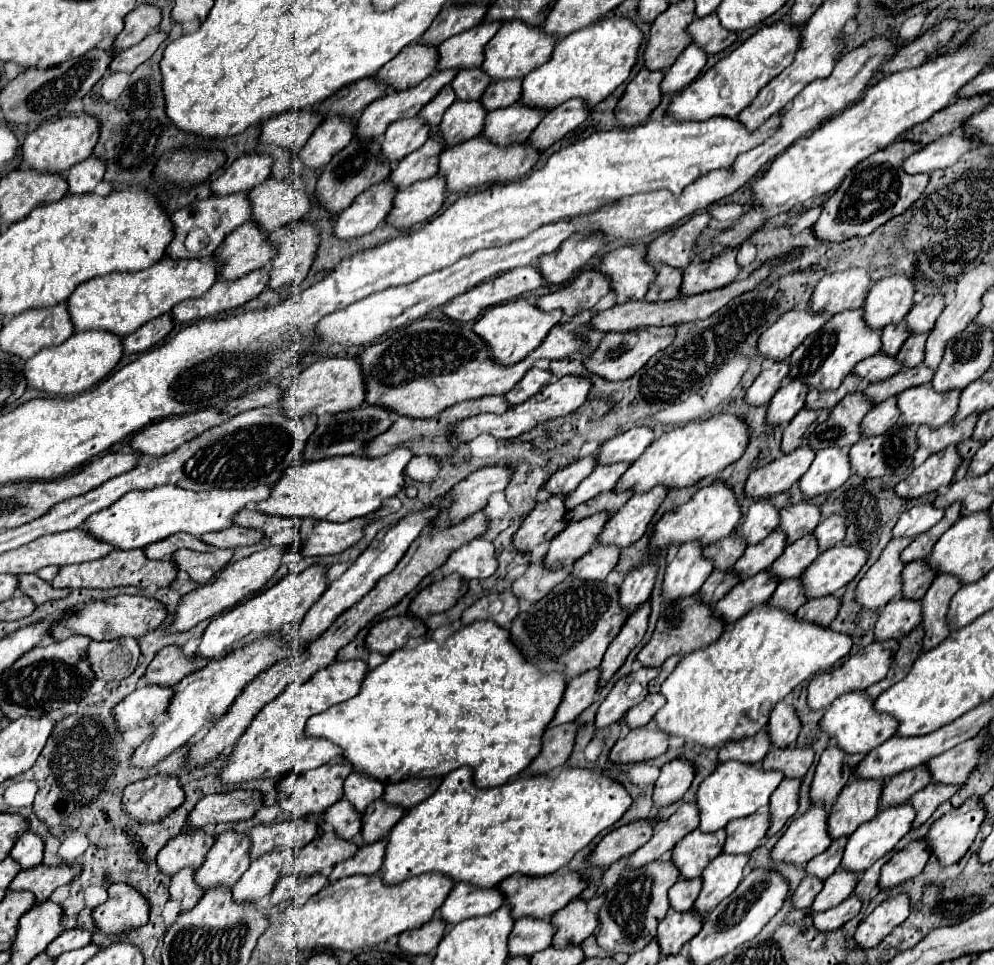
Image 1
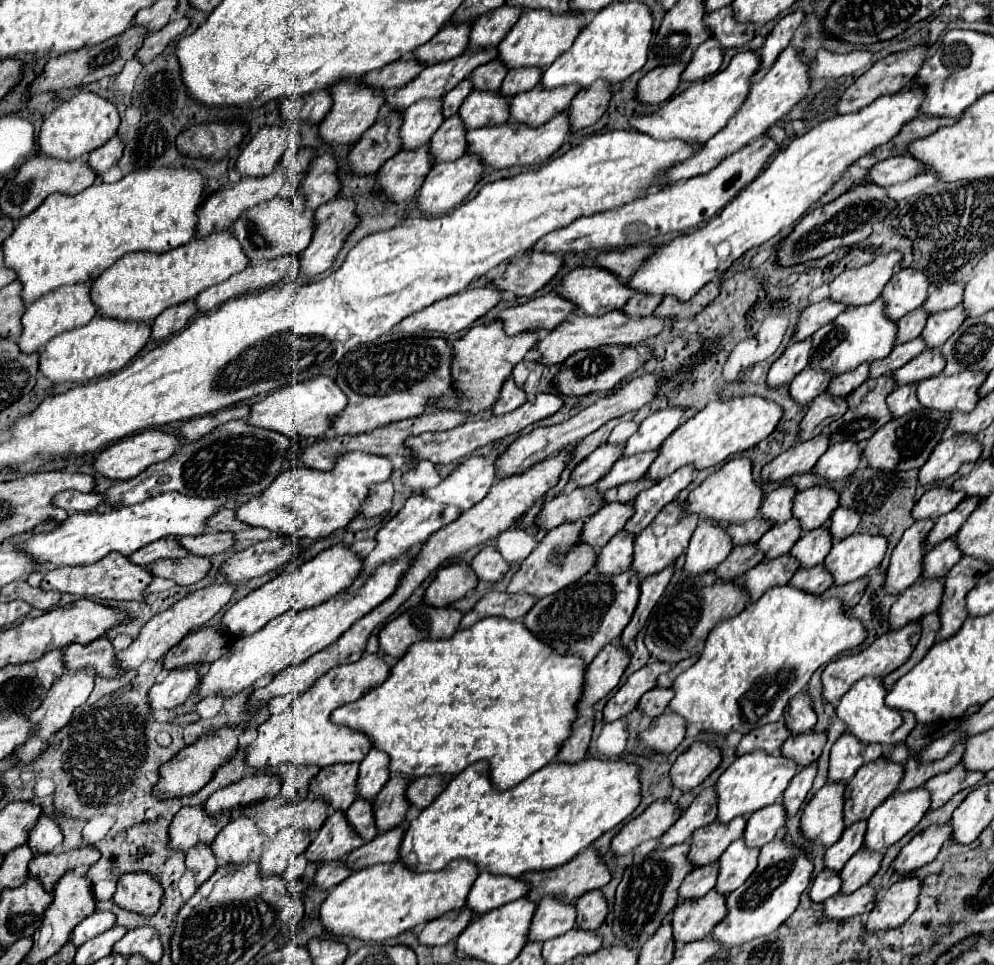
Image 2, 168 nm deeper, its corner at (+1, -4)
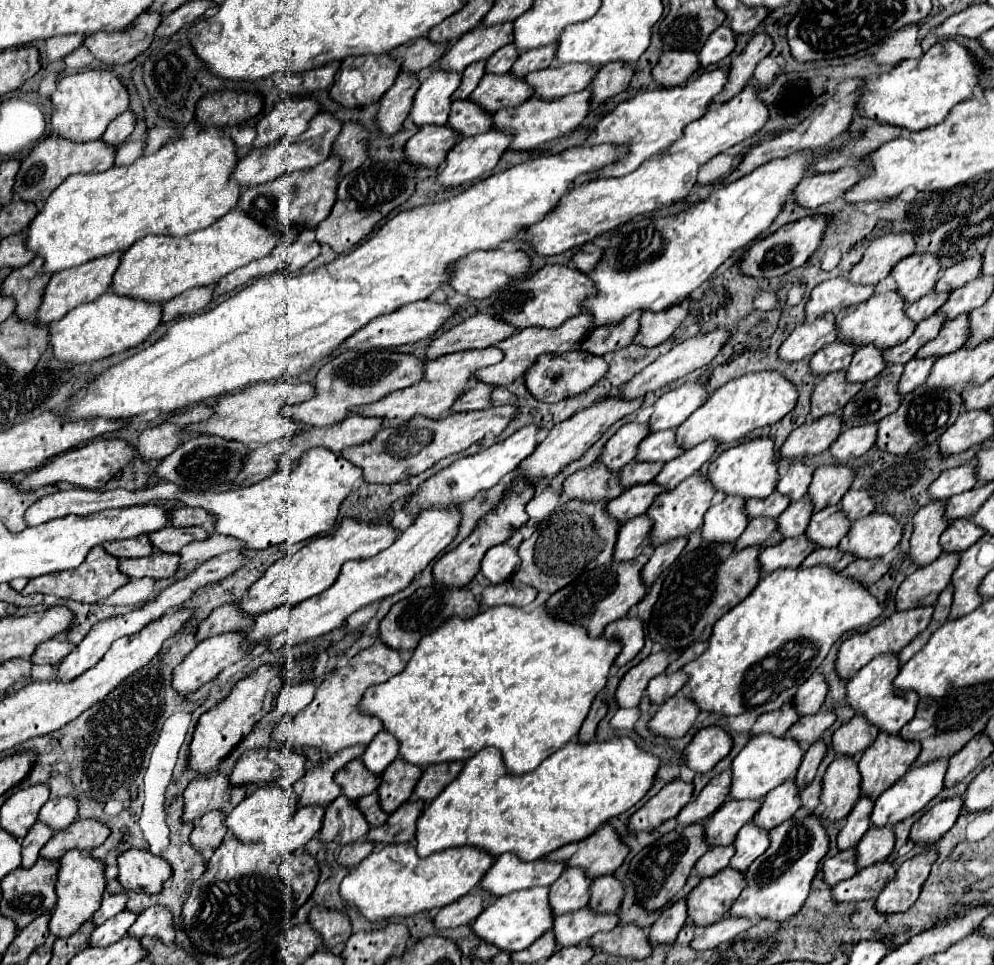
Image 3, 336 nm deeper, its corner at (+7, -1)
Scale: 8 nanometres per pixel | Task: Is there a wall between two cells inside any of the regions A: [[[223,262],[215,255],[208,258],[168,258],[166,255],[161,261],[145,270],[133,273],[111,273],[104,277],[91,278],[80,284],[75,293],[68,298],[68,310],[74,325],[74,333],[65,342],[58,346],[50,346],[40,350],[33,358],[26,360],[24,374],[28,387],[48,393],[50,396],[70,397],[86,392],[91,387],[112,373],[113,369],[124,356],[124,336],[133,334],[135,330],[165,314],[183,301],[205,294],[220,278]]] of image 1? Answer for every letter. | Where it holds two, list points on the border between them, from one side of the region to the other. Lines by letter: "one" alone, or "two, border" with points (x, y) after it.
A: two, border (74, 332), (83, 332), (87, 329), (106, 329), (123, 337)

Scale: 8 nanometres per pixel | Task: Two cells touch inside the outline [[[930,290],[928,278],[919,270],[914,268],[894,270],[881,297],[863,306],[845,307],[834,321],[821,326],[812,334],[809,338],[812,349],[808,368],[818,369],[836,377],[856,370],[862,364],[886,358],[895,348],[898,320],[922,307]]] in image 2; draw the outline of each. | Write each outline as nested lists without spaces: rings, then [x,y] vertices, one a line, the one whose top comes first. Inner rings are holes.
[[[914,268],[896,269],[886,284],[881,297],[884,301],[884,315],[897,323],[902,316],[922,307],[929,287],[928,278]]]
[[[882,297],[863,306],[845,307],[834,321],[821,326],[809,338],[812,349],[808,368],[818,369],[836,377],[856,370],[862,364],[886,358],[895,348],[897,323],[885,317],[884,308]]]

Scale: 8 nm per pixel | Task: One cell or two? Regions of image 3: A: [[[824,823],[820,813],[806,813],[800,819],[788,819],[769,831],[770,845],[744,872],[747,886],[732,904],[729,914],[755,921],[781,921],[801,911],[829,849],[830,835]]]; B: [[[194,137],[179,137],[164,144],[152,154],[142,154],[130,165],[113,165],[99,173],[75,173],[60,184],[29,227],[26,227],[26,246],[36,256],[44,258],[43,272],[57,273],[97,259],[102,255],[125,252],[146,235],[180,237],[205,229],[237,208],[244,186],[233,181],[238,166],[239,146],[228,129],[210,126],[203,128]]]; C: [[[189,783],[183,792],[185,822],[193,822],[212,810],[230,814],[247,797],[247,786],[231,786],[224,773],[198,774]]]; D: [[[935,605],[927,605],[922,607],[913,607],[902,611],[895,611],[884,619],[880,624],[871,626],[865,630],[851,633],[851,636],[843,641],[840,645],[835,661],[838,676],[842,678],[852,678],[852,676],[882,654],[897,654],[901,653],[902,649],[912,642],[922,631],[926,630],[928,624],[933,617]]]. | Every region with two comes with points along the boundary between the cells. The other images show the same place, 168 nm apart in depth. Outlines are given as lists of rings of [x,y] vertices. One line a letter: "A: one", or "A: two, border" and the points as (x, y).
A: one
B: one
C: one
D: one

